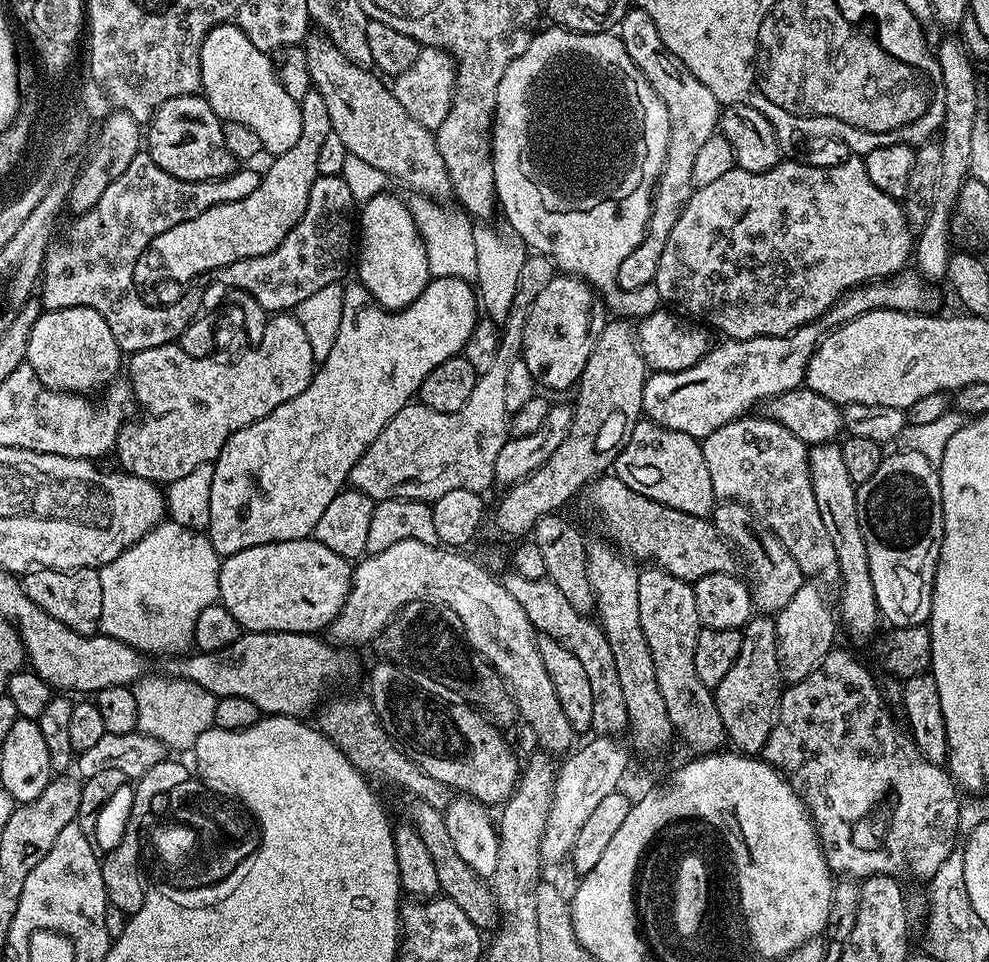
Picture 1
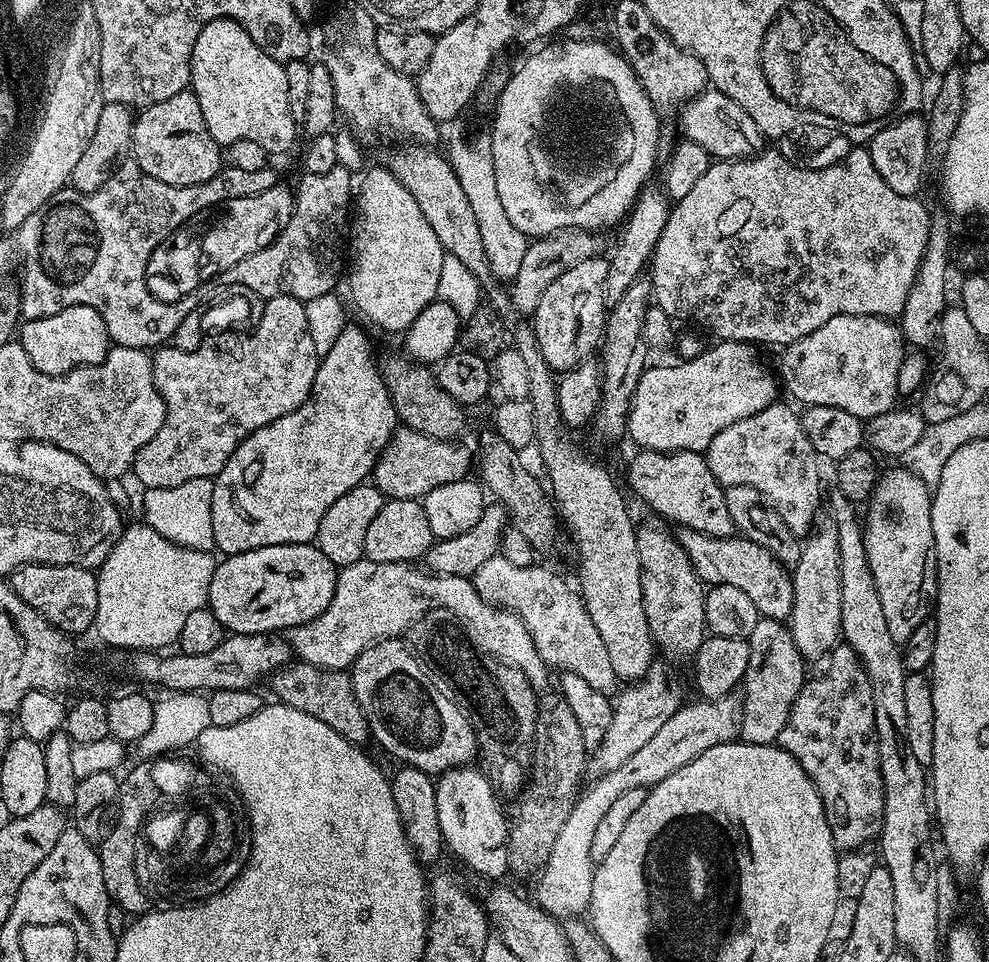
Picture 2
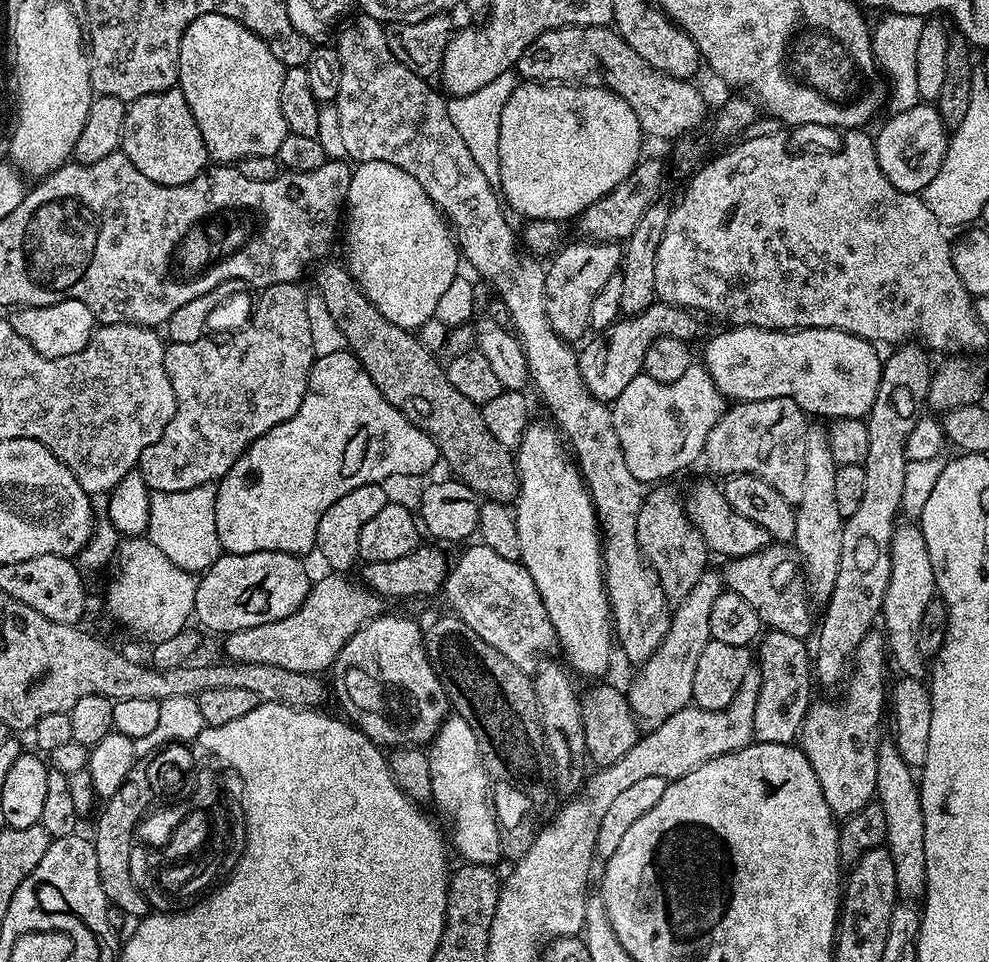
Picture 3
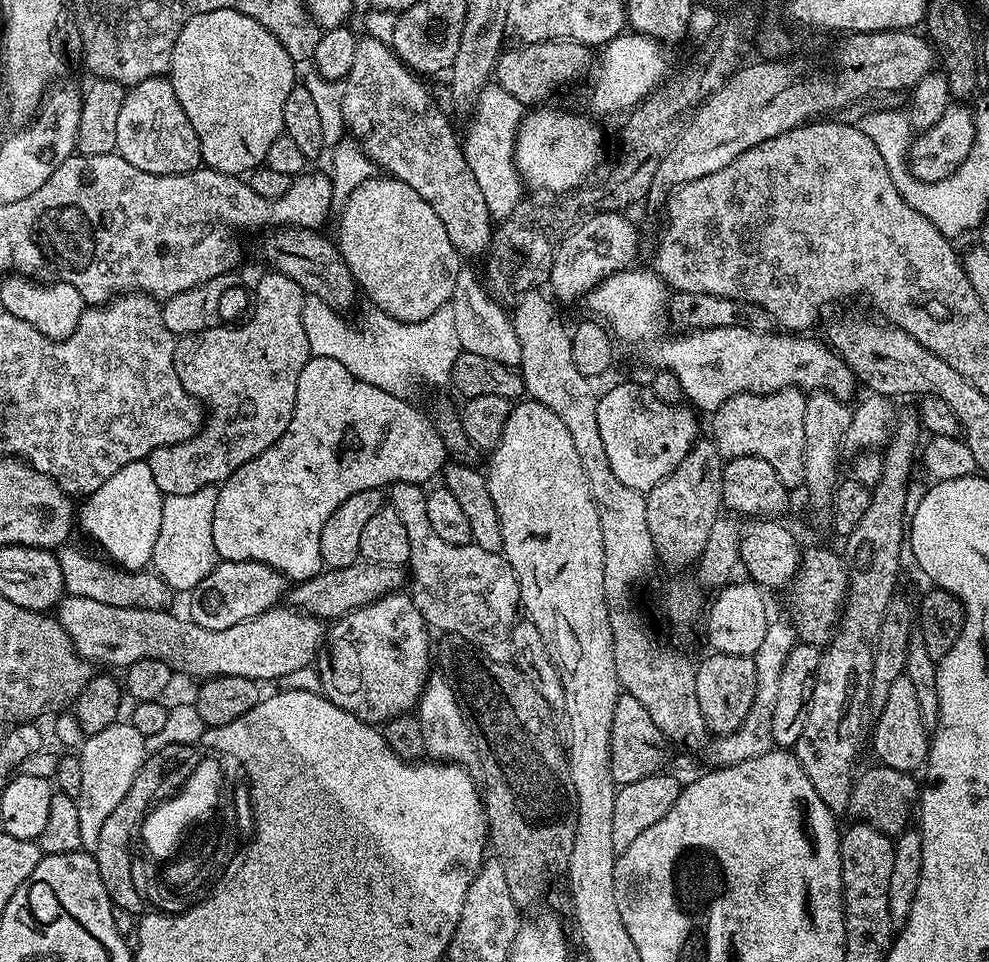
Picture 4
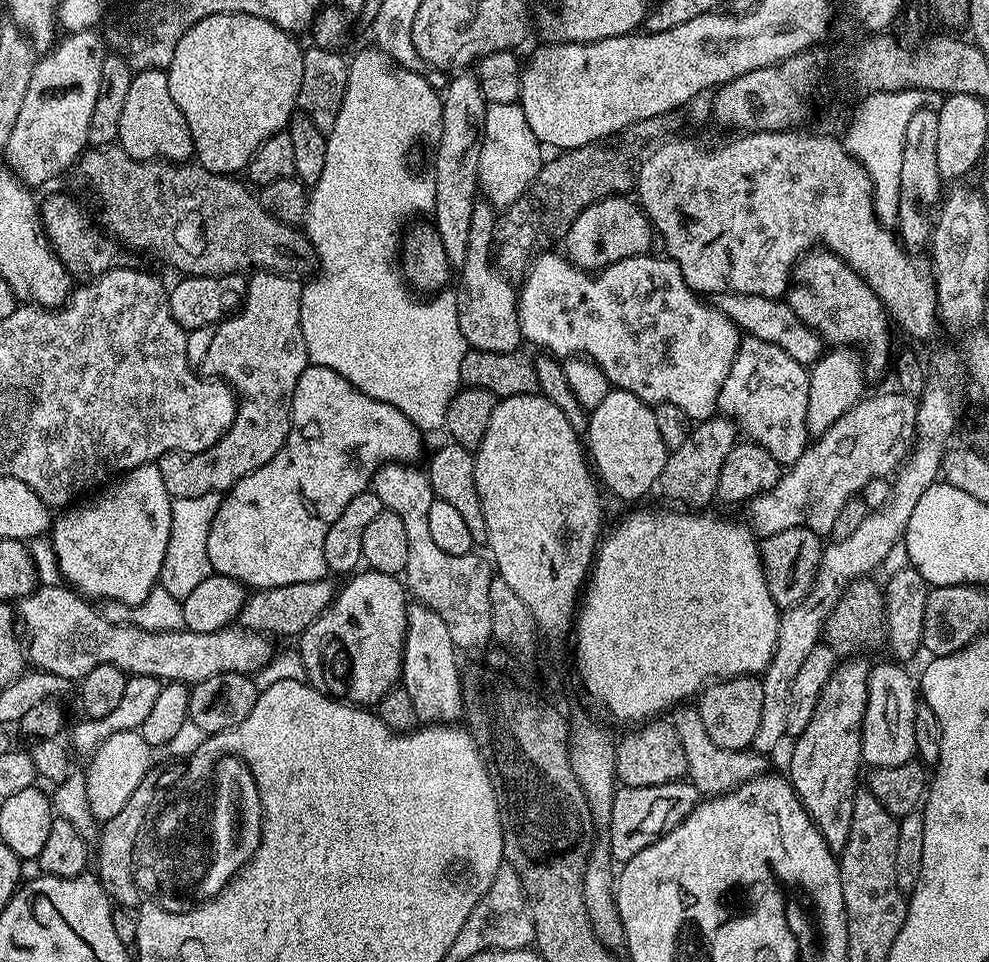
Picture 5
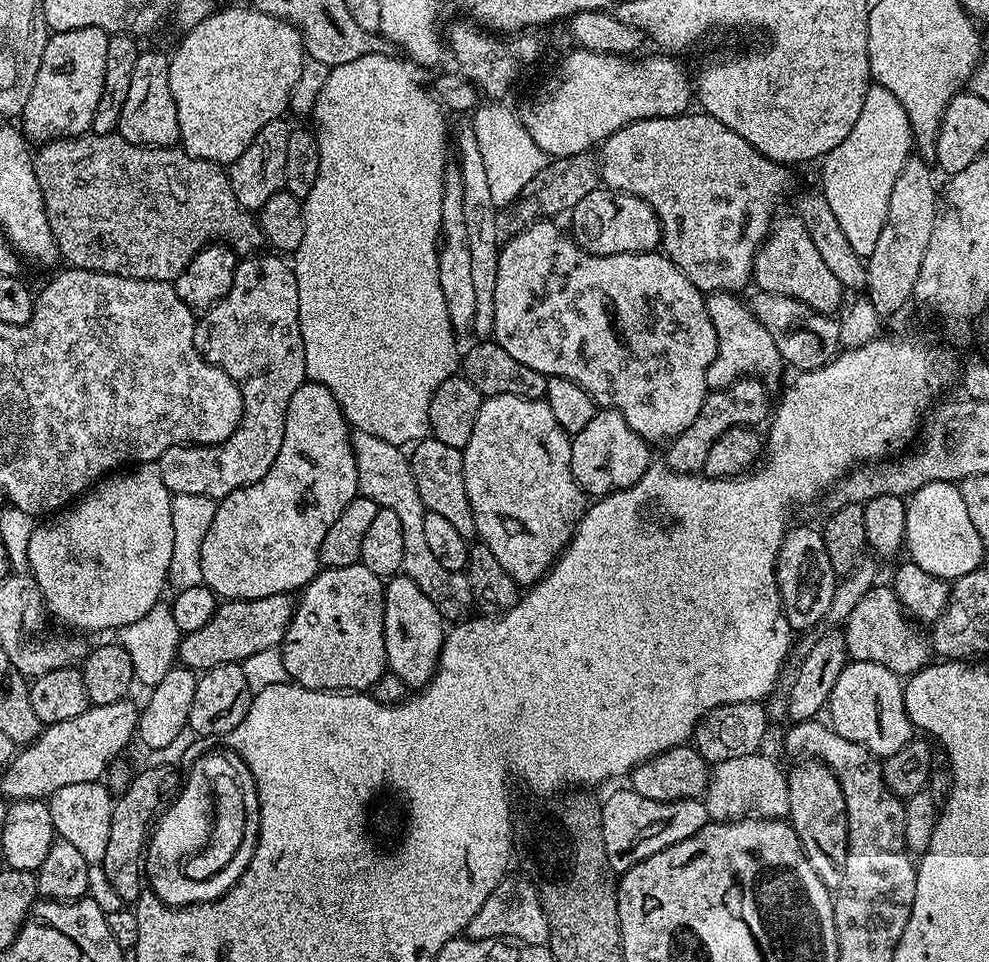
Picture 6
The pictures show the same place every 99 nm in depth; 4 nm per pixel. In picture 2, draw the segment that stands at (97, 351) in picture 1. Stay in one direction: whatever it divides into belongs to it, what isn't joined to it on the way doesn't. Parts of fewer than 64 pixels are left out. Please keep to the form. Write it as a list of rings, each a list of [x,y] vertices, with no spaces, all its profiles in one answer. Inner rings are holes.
[[[70,306],[50,314],[50,318],[24,320],[18,328],[18,342],[37,370],[51,376],[61,376],[87,364],[101,364],[110,347],[106,322],[90,306]]]

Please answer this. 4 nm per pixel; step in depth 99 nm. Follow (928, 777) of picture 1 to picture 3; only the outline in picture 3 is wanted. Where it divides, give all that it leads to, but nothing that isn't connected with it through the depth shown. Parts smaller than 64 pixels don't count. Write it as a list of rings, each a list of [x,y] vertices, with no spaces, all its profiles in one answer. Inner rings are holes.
[[[880,630],[868,632],[852,655],[850,671],[843,685],[844,697],[837,704],[819,699],[809,703],[800,727],[798,746],[806,754],[810,766],[814,766],[826,806],[830,806],[832,815],[837,818],[858,814],[858,810],[873,803],[878,778],[878,746],[882,739],[880,719],[886,716],[884,683],[888,680],[888,668],[890,672],[885,633]]]

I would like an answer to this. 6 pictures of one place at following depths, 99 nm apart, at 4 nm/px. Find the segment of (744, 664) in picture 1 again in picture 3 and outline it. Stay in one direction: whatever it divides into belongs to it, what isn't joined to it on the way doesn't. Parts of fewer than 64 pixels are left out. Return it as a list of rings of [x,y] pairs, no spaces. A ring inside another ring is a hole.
[[[771,630],[759,637],[759,644],[758,667],[762,686],[754,710],[754,737],[762,744],[792,744],[800,735],[800,727],[813,699],[814,664],[810,659],[810,648],[804,640],[794,638],[794,634]]]

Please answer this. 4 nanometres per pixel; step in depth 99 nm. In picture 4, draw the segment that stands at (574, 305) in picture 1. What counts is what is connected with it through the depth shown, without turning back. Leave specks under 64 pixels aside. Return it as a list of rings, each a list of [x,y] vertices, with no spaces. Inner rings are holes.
[[[597,210],[587,220],[583,220],[558,246],[550,273],[551,295],[557,301],[565,300],[568,304],[575,300],[583,301],[606,277],[613,276],[635,261],[632,259],[635,258],[636,247],[640,244],[640,232],[624,216],[627,215],[623,211]]]

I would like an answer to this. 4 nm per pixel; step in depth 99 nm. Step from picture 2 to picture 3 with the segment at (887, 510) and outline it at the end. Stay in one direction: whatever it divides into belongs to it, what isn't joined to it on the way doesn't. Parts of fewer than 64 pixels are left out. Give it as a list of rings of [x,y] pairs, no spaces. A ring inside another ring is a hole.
[[[897,523],[896,533],[892,535],[890,586],[886,586],[882,628],[886,633],[886,647],[895,671],[897,668],[900,674],[913,676],[916,680],[924,680],[926,676],[926,660],[920,655],[918,638],[930,602],[937,596],[934,566],[930,566],[930,550],[926,550],[926,538],[922,538],[919,523]]]

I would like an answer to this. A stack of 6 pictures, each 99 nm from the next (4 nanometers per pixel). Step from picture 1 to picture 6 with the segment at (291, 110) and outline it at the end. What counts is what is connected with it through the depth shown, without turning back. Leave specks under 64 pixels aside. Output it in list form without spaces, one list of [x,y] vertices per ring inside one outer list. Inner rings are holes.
[[[248,8],[213,11],[201,24],[183,33],[184,41],[177,46],[176,53],[171,53],[168,62],[170,94],[174,94],[174,106],[178,110],[180,144],[194,158],[221,166],[235,162],[246,146],[254,142],[262,126],[281,119],[289,111],[294,82],[298,82],[306,59],[300,32],[293,24]]]

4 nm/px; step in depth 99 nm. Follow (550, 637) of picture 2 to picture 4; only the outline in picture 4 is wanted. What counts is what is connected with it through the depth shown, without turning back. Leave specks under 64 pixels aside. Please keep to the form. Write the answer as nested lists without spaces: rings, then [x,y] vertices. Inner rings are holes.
[[[419,484],[391,485],[390,506],[398,514],[398,518],[402,518],[402,526],[406,526],[406,538],[410,541],[410,558],[407,563],[410,569],[410,595],[414,606],[418,606],[424,623],[429,629],[436,631],[437,628],[437,633],[458,634],[466,638],[466,642],[470,642],[482,654],[494,658],[494,662],[511,661],[512,627],[516,625],[516,608],[518,612],[521,602],[518,578],[508,561],[501,553],[482,550],[482,546],[477,544],[442,542],[442,538],[434,534],[430,518],[426,518],[426,492]]]

